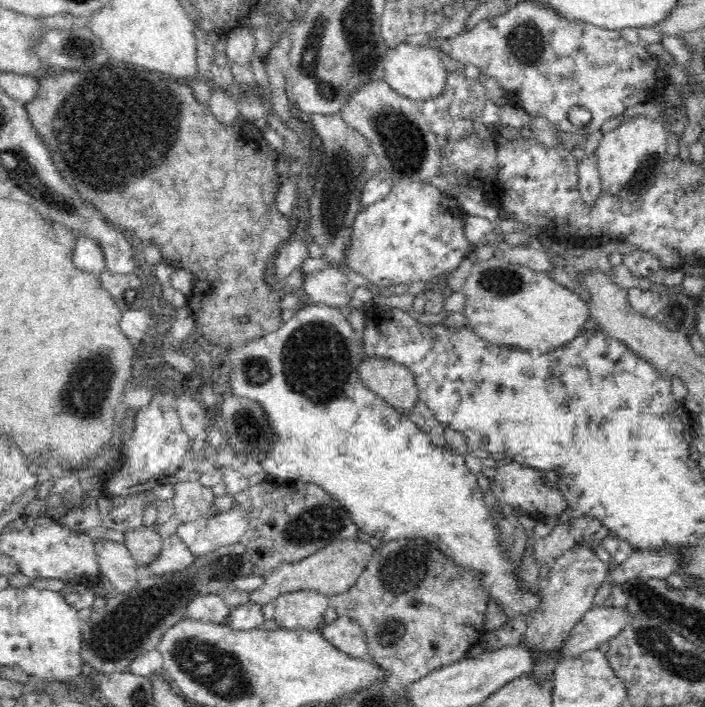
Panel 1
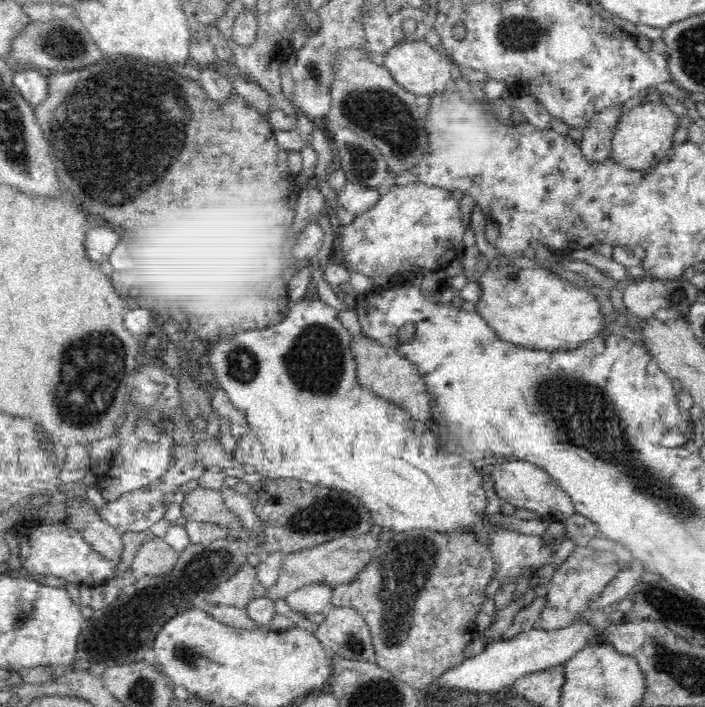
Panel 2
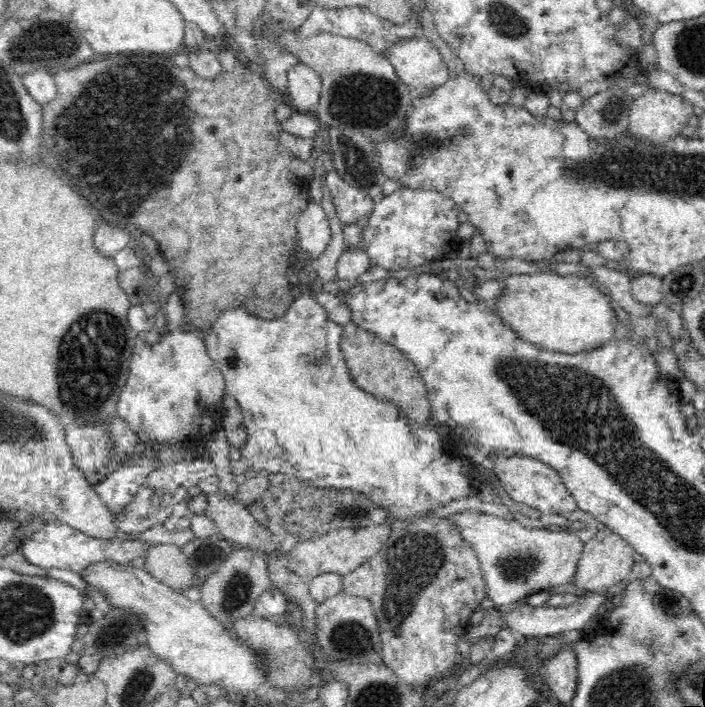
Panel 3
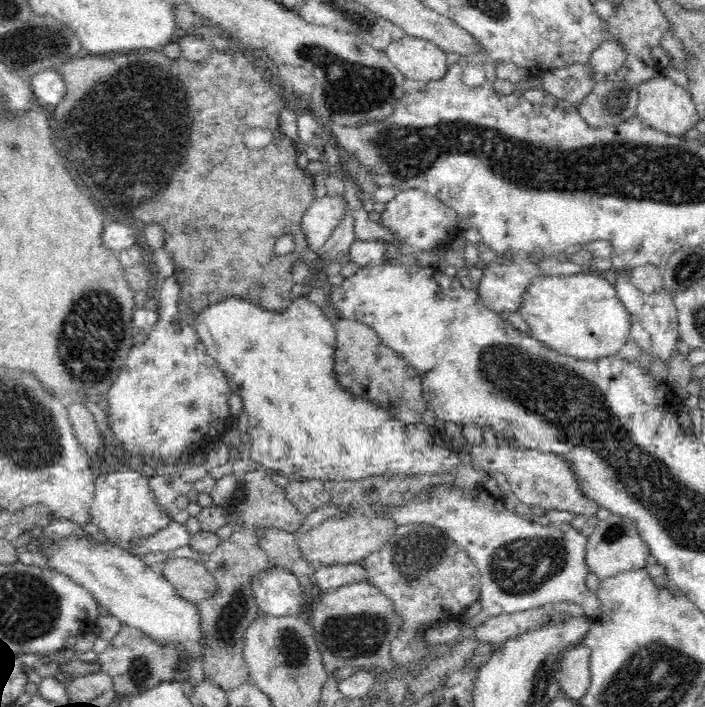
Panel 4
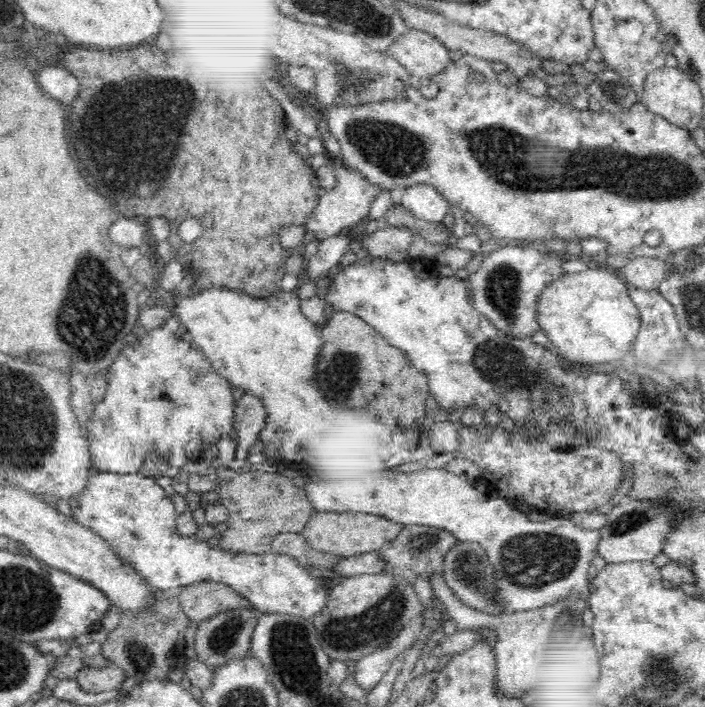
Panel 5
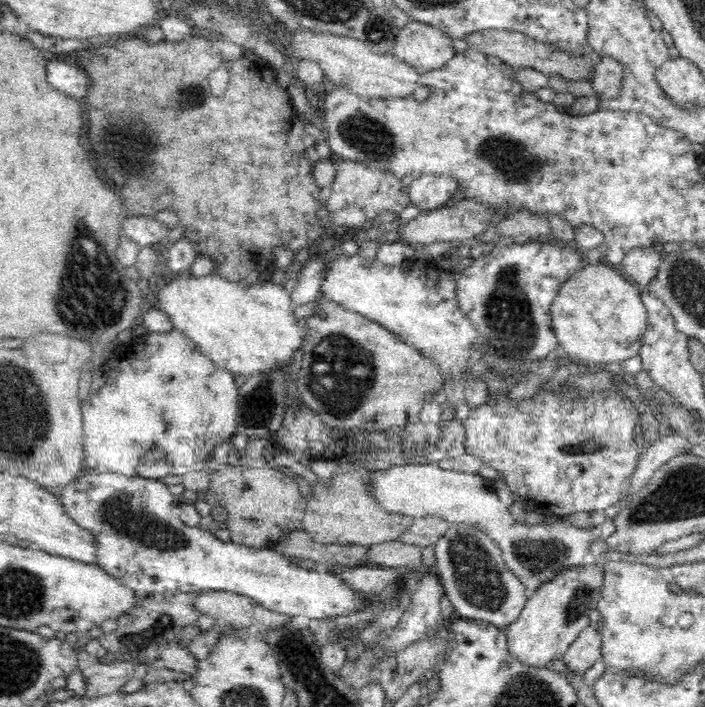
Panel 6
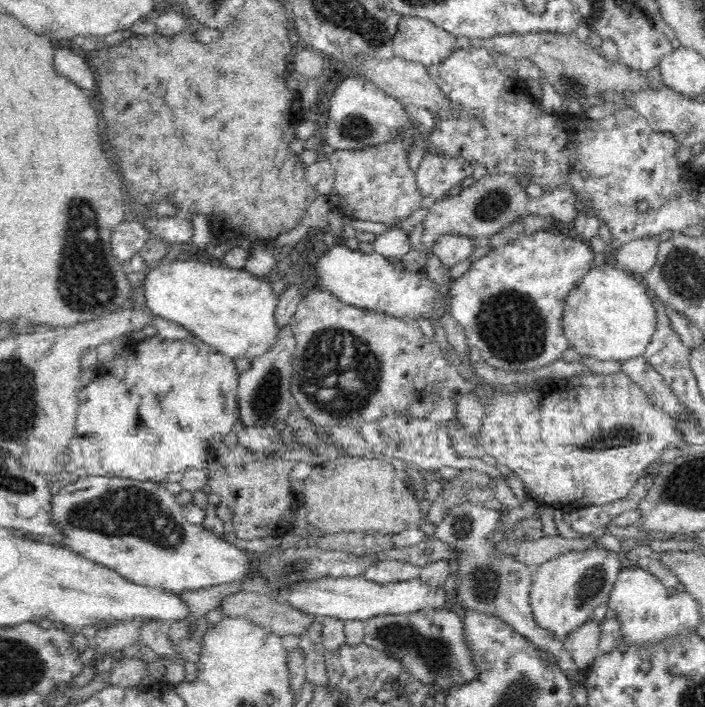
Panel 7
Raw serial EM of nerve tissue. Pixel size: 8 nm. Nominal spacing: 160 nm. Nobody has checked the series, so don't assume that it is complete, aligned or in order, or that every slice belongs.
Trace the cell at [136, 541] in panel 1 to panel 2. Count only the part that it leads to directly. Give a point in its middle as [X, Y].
[155, 558]

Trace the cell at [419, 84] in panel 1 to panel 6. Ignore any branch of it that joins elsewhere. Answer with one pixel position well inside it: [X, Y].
[428, 49]

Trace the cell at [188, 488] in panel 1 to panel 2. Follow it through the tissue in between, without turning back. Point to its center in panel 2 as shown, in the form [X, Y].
[202, 505]

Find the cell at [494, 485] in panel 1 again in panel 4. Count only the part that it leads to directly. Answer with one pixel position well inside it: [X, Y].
[538, 478]

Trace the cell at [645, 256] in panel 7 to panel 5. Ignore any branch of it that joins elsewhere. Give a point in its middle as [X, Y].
[646, 274]

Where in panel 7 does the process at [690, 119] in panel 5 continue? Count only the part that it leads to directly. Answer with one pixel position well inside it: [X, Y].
[687, 71]

